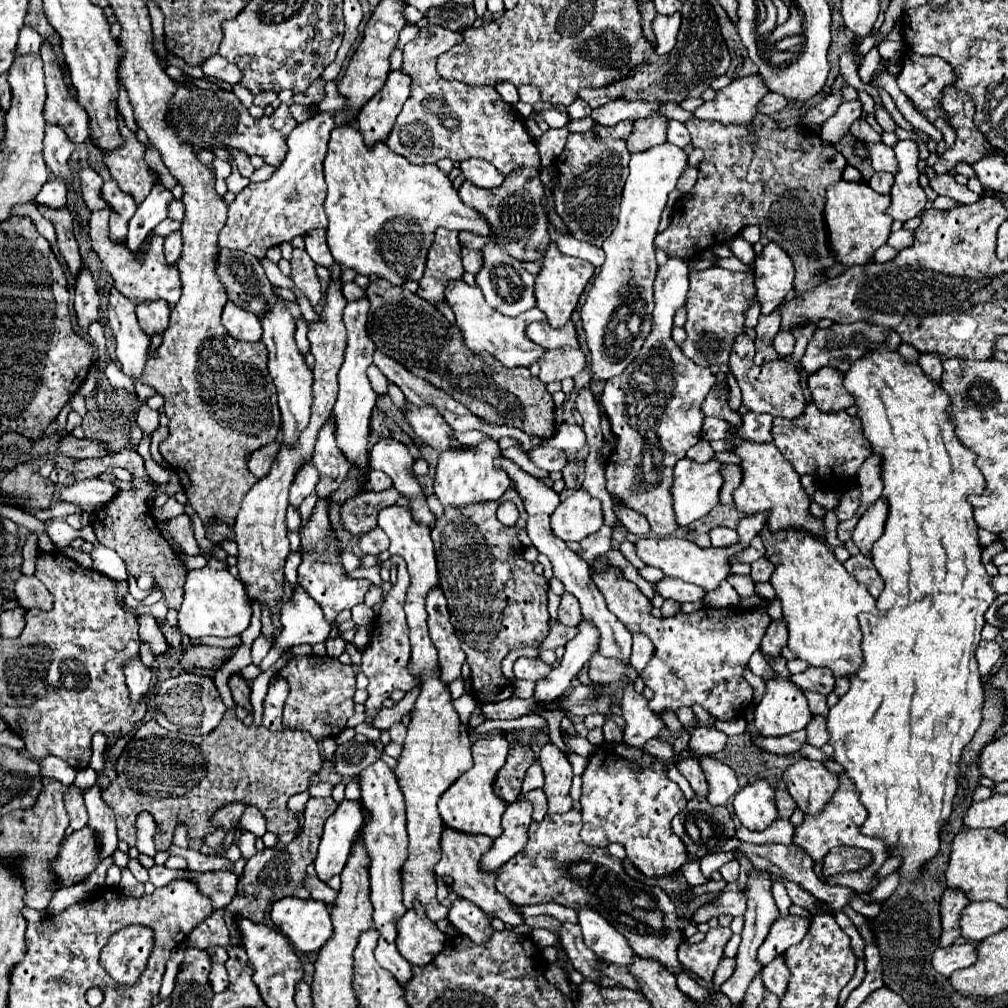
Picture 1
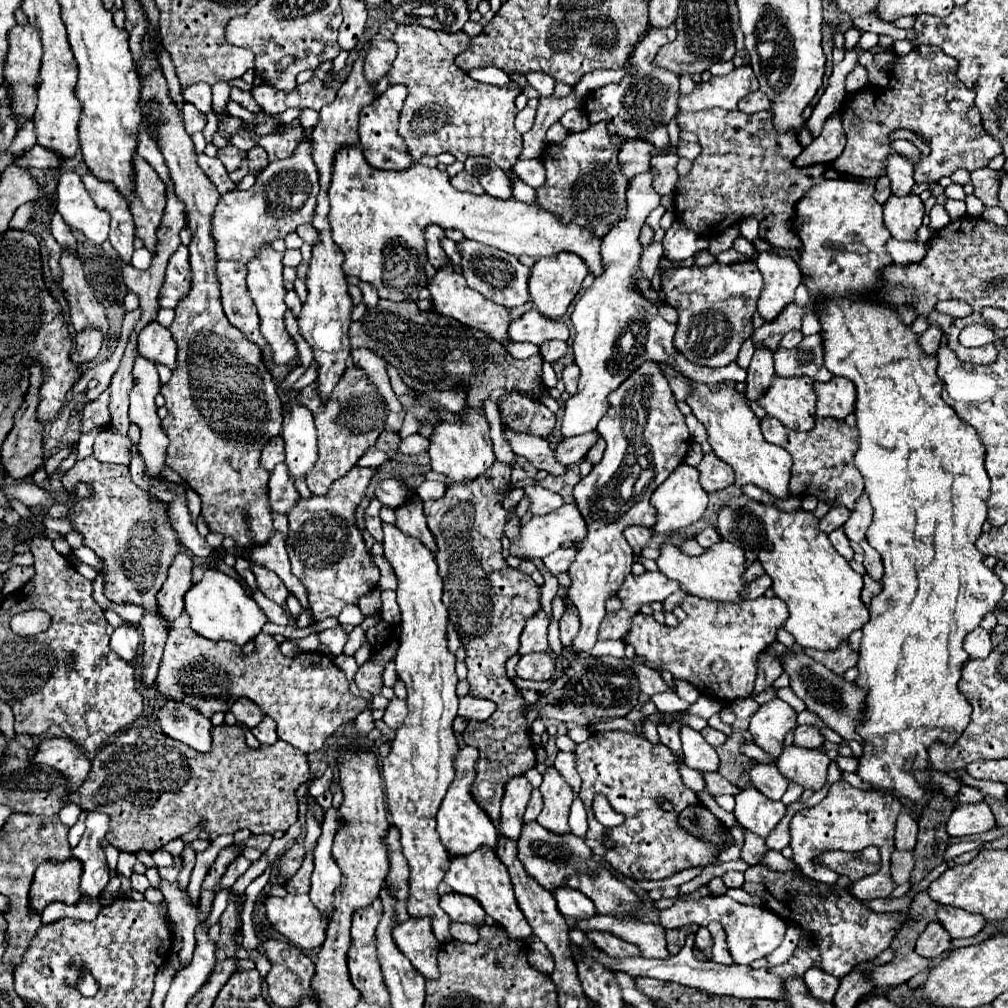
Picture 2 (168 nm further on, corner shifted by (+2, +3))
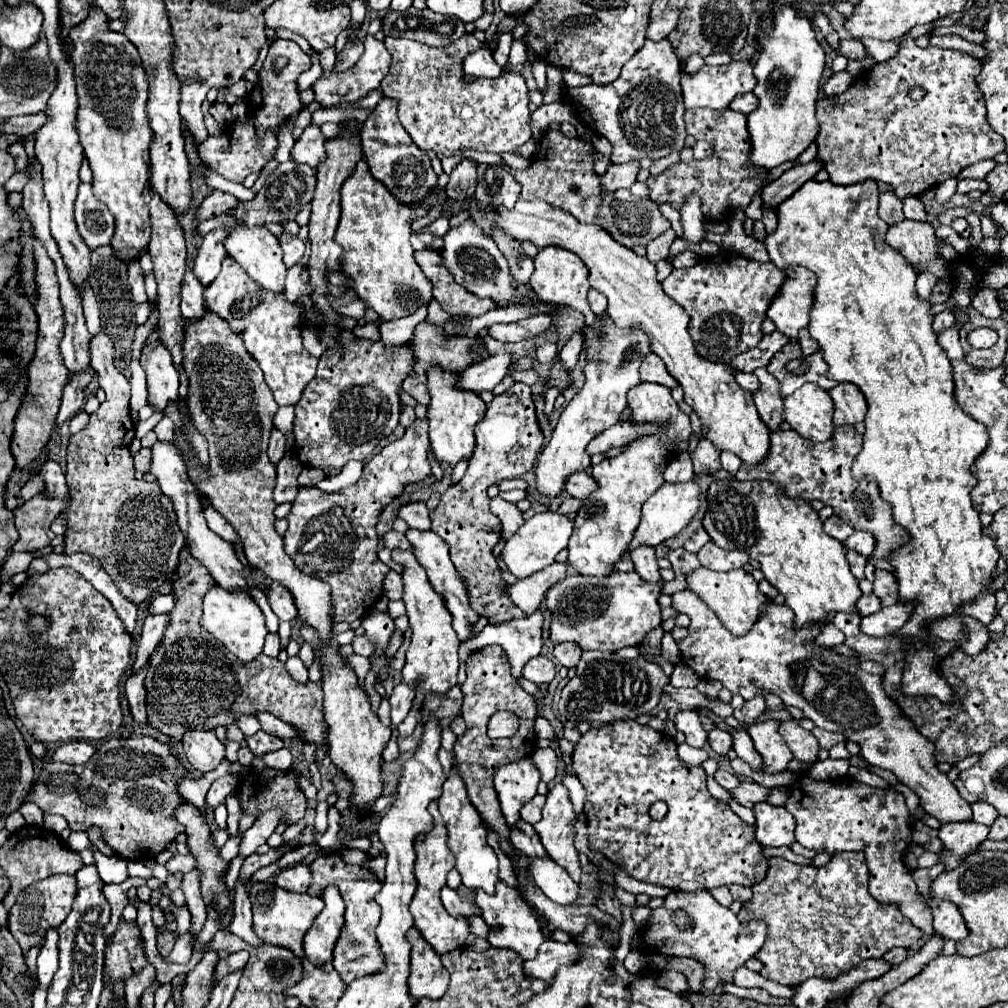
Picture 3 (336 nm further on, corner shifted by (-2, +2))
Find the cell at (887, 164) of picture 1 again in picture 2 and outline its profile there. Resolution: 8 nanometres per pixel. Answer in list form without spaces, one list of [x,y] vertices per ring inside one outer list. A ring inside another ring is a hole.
[[[890,154],[886,158],[886,176],[892,180],[892,192],[894,194],[908,194],[912,184],[914,184],[914,168],[912,164],[902,158],[900,154]]]

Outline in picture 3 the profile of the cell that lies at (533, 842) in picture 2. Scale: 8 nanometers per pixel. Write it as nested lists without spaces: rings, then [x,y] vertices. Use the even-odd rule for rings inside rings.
[[[522,821],[520,823],[514,823],[514,827],[510,827],[510,841],[514,843],[516,849],[524,851],[530,859],[534,857],[546,857],[546,851],[538,839],[538,835],[534,833],[532,825]]]

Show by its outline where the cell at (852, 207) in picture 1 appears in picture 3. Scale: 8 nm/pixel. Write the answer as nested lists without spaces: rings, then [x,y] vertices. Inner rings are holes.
[[[810,179],[806,181],[790,199],[786,199],[780,207],[778,207],[778,227],[774,233],[770,233],[766,239],[764,239],[764,245],[768,249],[768,255],[770,255],[770,261],[780,269],[780,271],[788,271],[796,265],[802,265],[806,269],[810,269],[814,275],[816,275],[816,297],[814,297],[814,307],[812,307],[812,313],[810,313],[810,325],[808,325],[808,331],[810,335],[818,341],[818,345],[822,347],[822,353],[824,353],[824,361],[828,363],[828,371],[826,375],[834,381],[848,381],[848,383],[854,383],[866,397],[868,401],[868,413],[866,413],[866,431],[864,431],[864,447],[860,451],[860,455],[856,457],[854,461],[854,467],[852,467],[852,473],[854,477],[872,477],[878,481],[878,487],[880,487],[880,495],[882,499],[886,499],[890,505],[892,505],[892,515],[894,515],[894,521],[898,525],[902,525],[908,533],[910,533],[910,541],[902,547],[902,551],[898,549],[892,557],[890,557],[890,565],[894,567],[894,577],[898,579],[898,587],[900,587],[900,601],[906,603],[906,601],[918,601],[916,609],[912,611],[912,617],[908,619],[908,623],[898,631],[900,635],[912,635],[912,637],[928,637],[932,643],[922,649],[922,651],[908,651],[906,655],[906,671],[904,671],[904,677],[902,677],[902,691],[906,695],[934,695],[938,697],[942,703],[950,703],[952,699],[952,687],[938,675],[938,671],[934,671],[934,665],[938,663],[938,659],[942,659],[942,655],[948,655],[950,651],[954,651],[958,647],[958,643],[948,643],[948,641],[942,641],[942,639],[936,639],[932,635],[928,635],[928,631],[924,629],[926,627],[926,621],[930,619],[938,619],[938,617],[946,617],[946,615],[954,615],[958,613],[958,605],[966,603],[966,601],[972,601],[976,595],[984,593],[984,589],[992,583],[992,573],[996,569],[996,563],[1000,559],[998,555],[998,549],[994,545],[994,541],[990,537],[986,537],[982,533],[982,523],[980,523],[980,513],[972,507],[972,499],[970,499],[970,491],[972,487],[976,485],[976,477],[972,477],[970,473],[970,465],[976,461],[976,457],[986,449],[988,445],[988,433],[986,433],[986,427],[982,427],[982,423],[970,419],[970,415],[966,415],[956,399],[954,399],[954,381],[952,381],[952,365],[946,357],[946,351],[942,351],[942,347],[936,343],[936,333],[932,331],[932,311],[930,311],[930,303],[928,301],[920,301],[918,295],[916,295],[916,273],[914,269],[910,269],[910,265],[906,263],[906,259],[902,259],[902,255],[898,255],[898,251],[890,249],[884,241],[884,235],[888,231],[888,225],[878,217],[878,185],[876,181],[872,179],[866,179],[862,183],[854,183],[854,185],[834,185],[830,181],[816,181],[816,179]]]

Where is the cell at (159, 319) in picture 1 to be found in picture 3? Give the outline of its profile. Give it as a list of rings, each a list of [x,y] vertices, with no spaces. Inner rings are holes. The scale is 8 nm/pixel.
[[[152,343],[142,349],[140,365],[148,381],[148,405],[154,411],[166,411],[168,403],[178,399],[178,371],[172,365],[172,355],[162,343]]]

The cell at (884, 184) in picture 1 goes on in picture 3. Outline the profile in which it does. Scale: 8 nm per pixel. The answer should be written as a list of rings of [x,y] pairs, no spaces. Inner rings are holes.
[[[882,193],[882,195],[880,195],[880,209],[878,209],[878,215],[880,215],[888,225],[900,223],[900,221],[904,219],[902,201],[900,201],[894,193]]]

